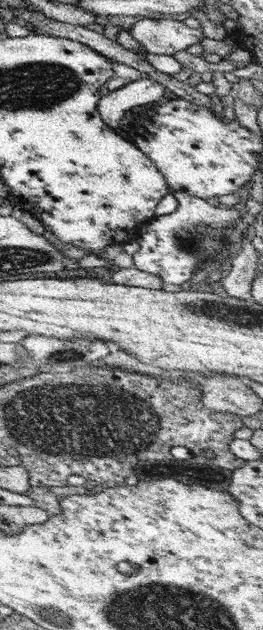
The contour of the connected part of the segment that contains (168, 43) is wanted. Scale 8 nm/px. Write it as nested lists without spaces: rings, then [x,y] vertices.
[[[148,17],[136,21],[126,30],[144,50],[156,55],[171,55],[205,37],[200,28],[188,28],[181,18]]]

